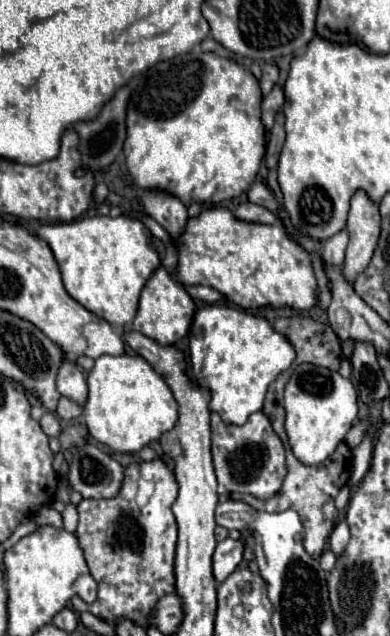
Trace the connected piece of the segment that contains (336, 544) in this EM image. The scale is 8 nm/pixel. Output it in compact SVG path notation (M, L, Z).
M342 513L342 521L336 525L336 529L332 531L332 537L330 537L330 549L336 557L340 557L344 553L348 539L350 539L350 531L348 531L348 523L344 521L344 513Z

